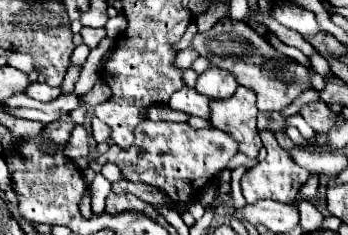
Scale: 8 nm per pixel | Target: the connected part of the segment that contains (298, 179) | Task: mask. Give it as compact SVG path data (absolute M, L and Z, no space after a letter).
M262 131L260 137L262 137L262 143L264 143L268 155L266 155L264 161L260 161L252 169L248 169L244 173L244 177L240 179L242 195L244 195L246 203L256 203L260 199L274 199L274 201L280 201L280 203L296 203L300 187L308 181L310 173L292 161L292 157L278 145L274 133Z

